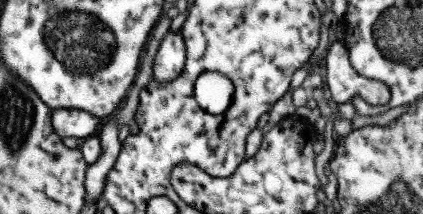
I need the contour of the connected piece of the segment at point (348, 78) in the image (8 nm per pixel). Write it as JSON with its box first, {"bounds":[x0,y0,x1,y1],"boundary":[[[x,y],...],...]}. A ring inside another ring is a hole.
{"bounds":[323,40,391,109],"boundary":[[[337,40],[329,47],[323,62],[325,62],[324,67],[325,70],[327,70],[327,72],[325,72],[325,82],[327,83],[327,88],[329,88],[329,92],[332,94],[332,100],[337,102],[337,104],[343,104],[344,102],[351,103],[352,99],[359,97],[376,109],[385,108],[385,105],[391,98],[389,87],[384,82],[361,76],[355,68],[353,68],[344,40]]]}

